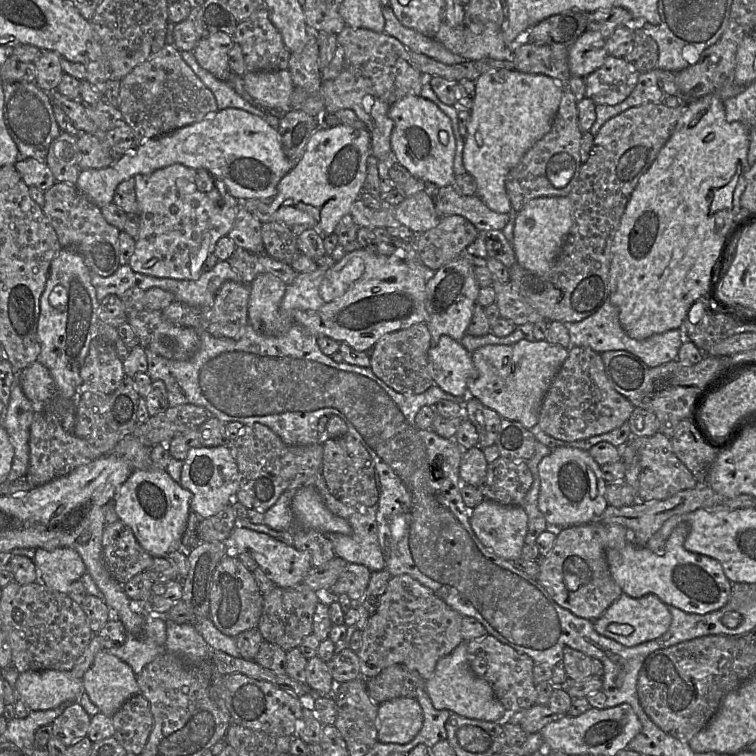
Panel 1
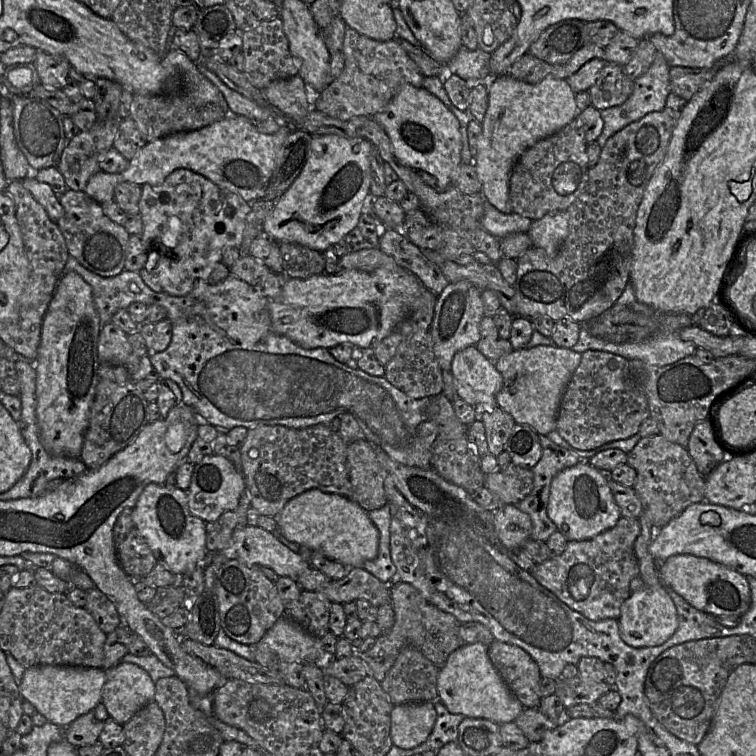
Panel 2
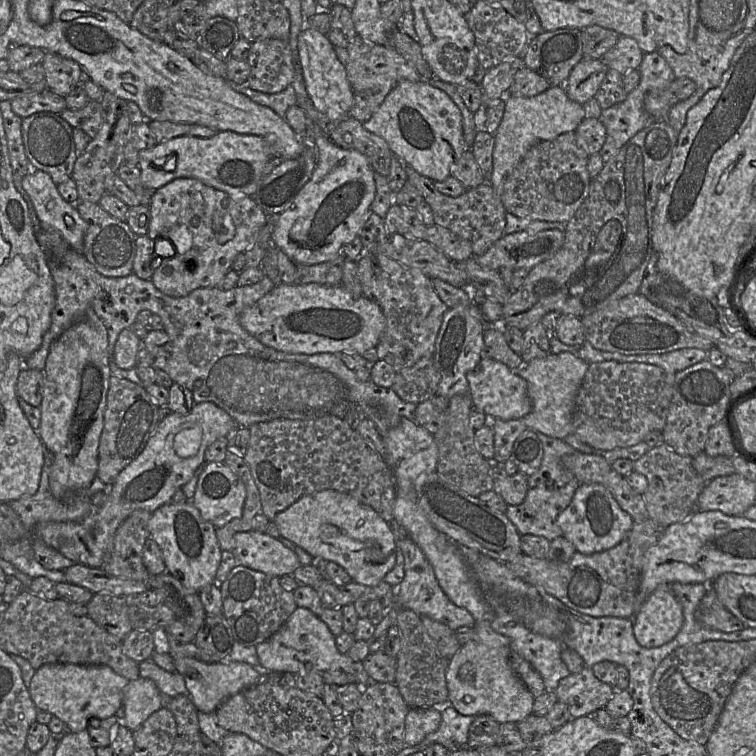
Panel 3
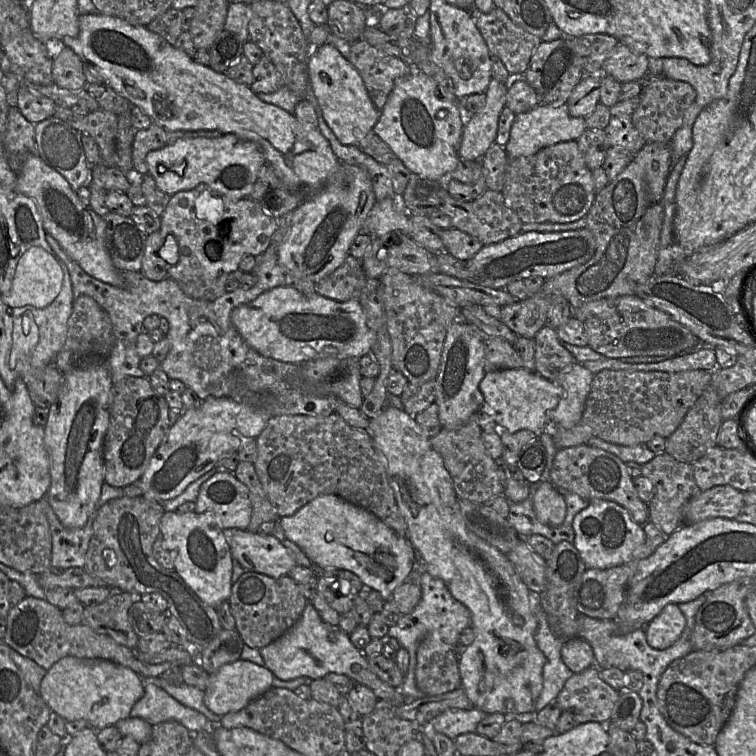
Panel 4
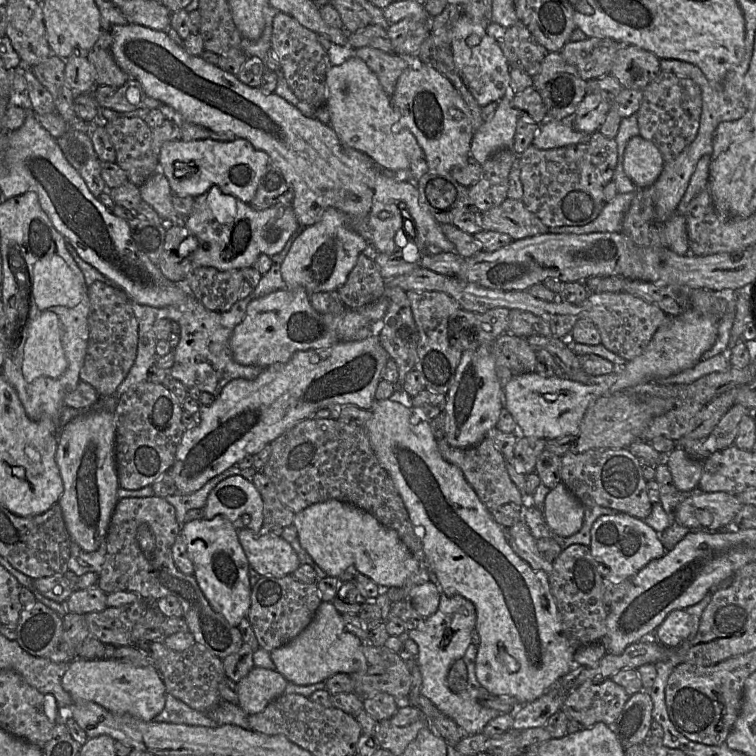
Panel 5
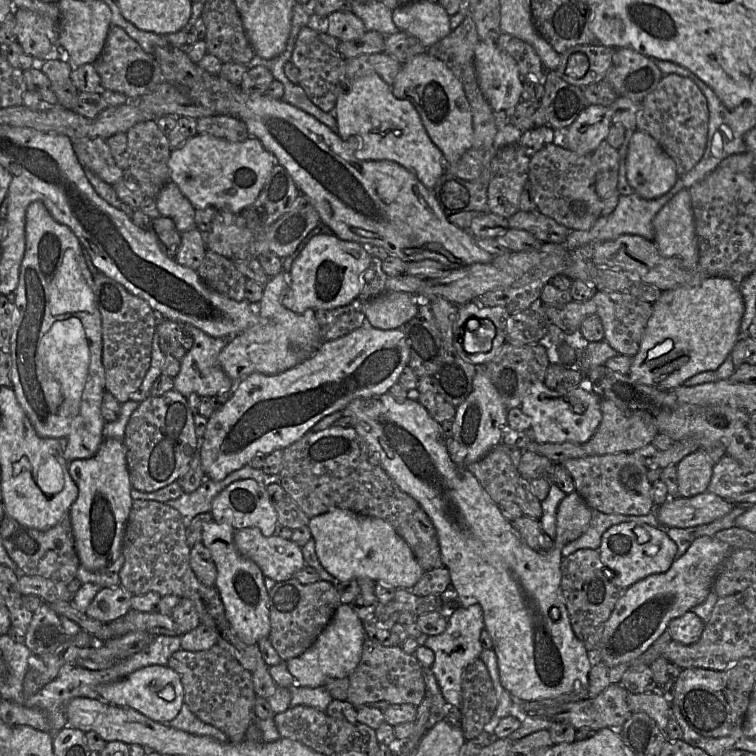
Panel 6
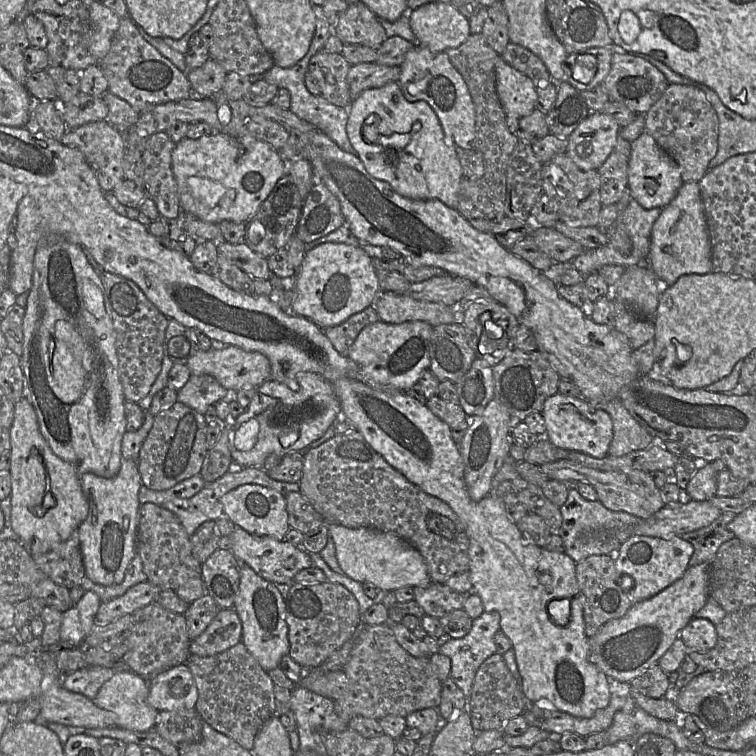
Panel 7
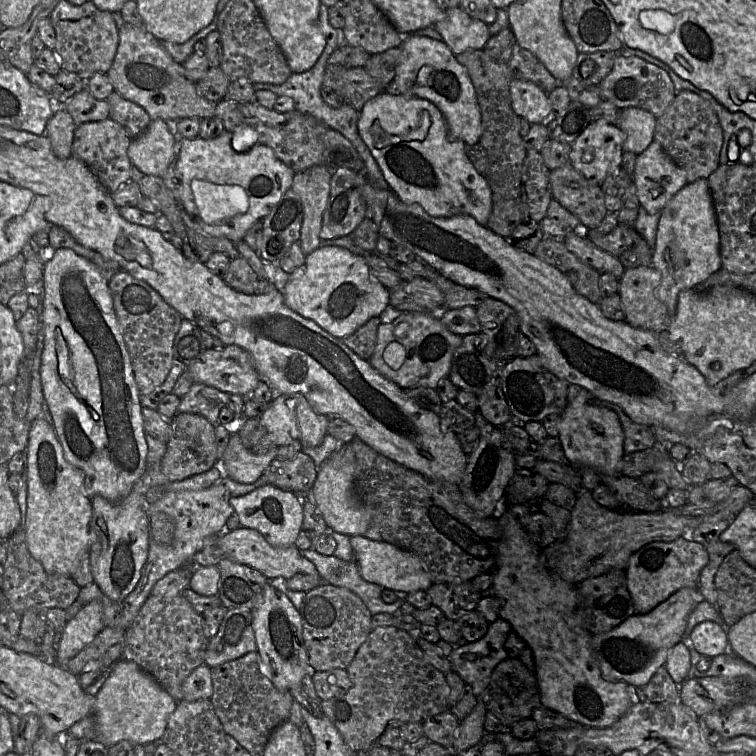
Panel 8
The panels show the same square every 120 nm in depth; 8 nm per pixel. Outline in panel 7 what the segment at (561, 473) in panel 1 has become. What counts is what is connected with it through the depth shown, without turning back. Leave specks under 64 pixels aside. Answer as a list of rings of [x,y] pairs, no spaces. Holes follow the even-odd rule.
[[[634,535],[619,543],[614,553],[614,561],[619,573],[619,585],[635,604],[658,594],[675,581],[680,579],[687,568],[694,553],[691,543],[680,537],[668,539]]]

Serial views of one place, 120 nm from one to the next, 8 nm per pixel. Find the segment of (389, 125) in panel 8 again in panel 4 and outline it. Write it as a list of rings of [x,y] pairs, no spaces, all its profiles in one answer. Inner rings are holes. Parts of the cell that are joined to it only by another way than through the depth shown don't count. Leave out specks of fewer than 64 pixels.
[[[326,43],[314,50],[308,59],[309,79],[322,116],[337,139],[346,146],[358,146],[380,118],[363,79],[356,68],[335,47]]]

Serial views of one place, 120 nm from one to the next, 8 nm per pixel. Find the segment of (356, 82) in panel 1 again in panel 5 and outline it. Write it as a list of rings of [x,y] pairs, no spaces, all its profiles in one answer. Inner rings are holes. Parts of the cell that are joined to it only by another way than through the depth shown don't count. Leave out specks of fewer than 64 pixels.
[[[362,47],[354,51],[354,56],[363,60],[377,76],[385,93],[391,97],[401,74],[412,64],[394,52],[383,52],[372,47]]]

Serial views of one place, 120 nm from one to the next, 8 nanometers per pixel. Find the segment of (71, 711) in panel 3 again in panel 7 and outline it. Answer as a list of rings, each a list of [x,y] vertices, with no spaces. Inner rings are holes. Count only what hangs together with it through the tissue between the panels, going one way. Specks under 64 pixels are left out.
[[[185,664],[164,671],[148,682],[148,703],[157,711],[180,711],[195,708],[198,690]]]

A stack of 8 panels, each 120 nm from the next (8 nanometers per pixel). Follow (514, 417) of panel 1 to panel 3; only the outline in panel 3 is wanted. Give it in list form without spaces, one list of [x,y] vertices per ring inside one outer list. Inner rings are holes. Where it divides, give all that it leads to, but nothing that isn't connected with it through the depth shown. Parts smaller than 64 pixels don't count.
[[[570,352],[558,354],[550,353],[544,358],[533,359],[525,363],[520,369],[515,370],[527,382],[528,396],[532,409],[521,420],[528,429],[541,432],[549,437],[563,439],[572,434],[572,417],[575,406],[575,398],[589,364]]]

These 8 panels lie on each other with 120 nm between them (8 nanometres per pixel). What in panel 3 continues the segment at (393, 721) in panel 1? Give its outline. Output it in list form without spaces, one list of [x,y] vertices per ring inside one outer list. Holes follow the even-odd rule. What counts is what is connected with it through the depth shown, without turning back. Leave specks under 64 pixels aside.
[[[438,707],[410,708],[405,718],[404,742],[406,747],[420,743],[434,732],[441,722]]]

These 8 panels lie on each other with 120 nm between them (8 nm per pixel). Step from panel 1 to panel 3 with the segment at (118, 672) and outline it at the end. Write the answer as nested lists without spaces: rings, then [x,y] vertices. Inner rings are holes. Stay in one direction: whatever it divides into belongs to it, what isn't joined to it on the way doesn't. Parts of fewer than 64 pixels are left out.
[[[143,677],[130,680],[123,690],[122,724],[134,731],[161,707],[161,691],[152,680]]]

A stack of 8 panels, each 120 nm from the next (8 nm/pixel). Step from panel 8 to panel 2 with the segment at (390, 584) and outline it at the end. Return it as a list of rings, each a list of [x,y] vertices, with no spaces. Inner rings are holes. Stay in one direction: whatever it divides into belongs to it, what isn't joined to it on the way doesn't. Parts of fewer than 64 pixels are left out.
[[[319,489],[307,490],[287,502],[274,517],[278,530],[288,540],[322,552],[347,568],[362,567],[378,555],[380,533],[368,511],[349,498]]]

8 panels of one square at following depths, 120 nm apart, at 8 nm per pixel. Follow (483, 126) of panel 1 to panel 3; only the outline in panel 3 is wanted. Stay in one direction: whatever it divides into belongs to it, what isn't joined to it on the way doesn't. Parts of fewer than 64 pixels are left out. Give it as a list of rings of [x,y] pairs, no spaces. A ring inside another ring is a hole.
[[[550,86],[539,95],[522,98],[506,94],[502,121],[493,135],[493,170],[489,184],[501,196],[506,178],[525,157],[529,149],[538,142],[557,138],[559,135],[576,131],[585,118],[583,105],[571,100],[564,86]]]

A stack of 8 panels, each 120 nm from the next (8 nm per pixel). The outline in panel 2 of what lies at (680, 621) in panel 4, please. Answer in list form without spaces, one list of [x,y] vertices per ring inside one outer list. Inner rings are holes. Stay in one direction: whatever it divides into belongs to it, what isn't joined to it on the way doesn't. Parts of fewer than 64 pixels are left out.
[[[643,512],[638,521],[640,523],[640,534],[635,540],[634,552],[643,587],[631,592],[630,596],[623,602],[618,623],[620,636],[626,644],[635,648],[644,648],[659,646],[666,642],[678,627],[678,614],[668,589],[660,579],[658,562],[649,552],[649,544],[660,529],[654,527]]]

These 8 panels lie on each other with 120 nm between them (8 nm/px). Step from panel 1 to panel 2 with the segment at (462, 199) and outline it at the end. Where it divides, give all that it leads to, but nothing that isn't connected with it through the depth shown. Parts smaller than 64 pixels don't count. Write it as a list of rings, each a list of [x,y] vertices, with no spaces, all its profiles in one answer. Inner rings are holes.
[[[489,202],[484,204],[482,228],[497,239],[514,233],[527,233],[533,220],[517,213],[505,214],[498,211]]]

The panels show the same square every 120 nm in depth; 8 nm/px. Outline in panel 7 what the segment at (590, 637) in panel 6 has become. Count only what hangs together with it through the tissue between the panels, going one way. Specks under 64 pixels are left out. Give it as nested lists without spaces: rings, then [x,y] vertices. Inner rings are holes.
[[[608,554],[590,555],[576,563],[576,577],[579,586],[577,597],[583,606],[585,634],[592,637],[606,622],[623,617],[633,603],[619,585],[619,573],[614,556]]]

